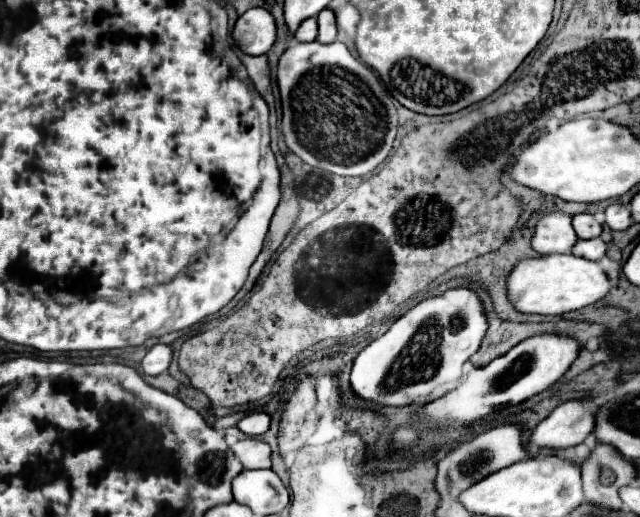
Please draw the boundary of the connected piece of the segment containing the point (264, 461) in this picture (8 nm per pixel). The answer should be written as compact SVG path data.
M244 439L230 447L244 469L270 469L270 445L260 439Z

